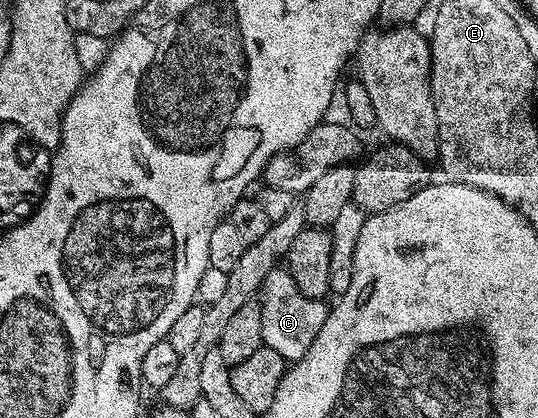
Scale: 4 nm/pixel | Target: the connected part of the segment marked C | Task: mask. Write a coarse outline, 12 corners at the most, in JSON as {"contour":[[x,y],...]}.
{"contour":[[284,266],[258,302],[263,347],[302,359],[329,305],[306,298]]}

